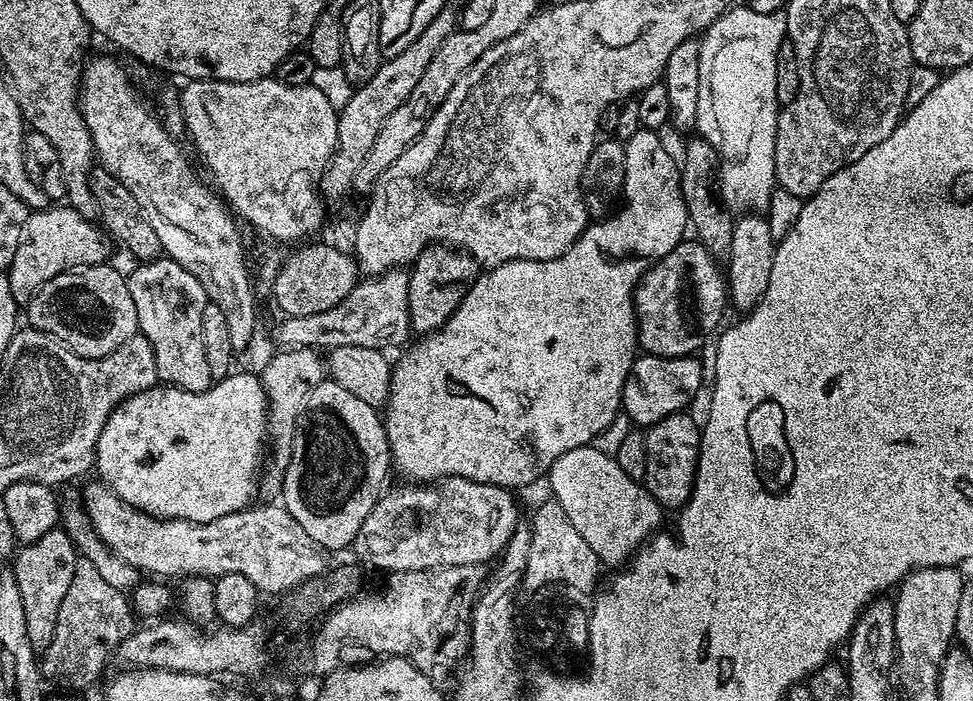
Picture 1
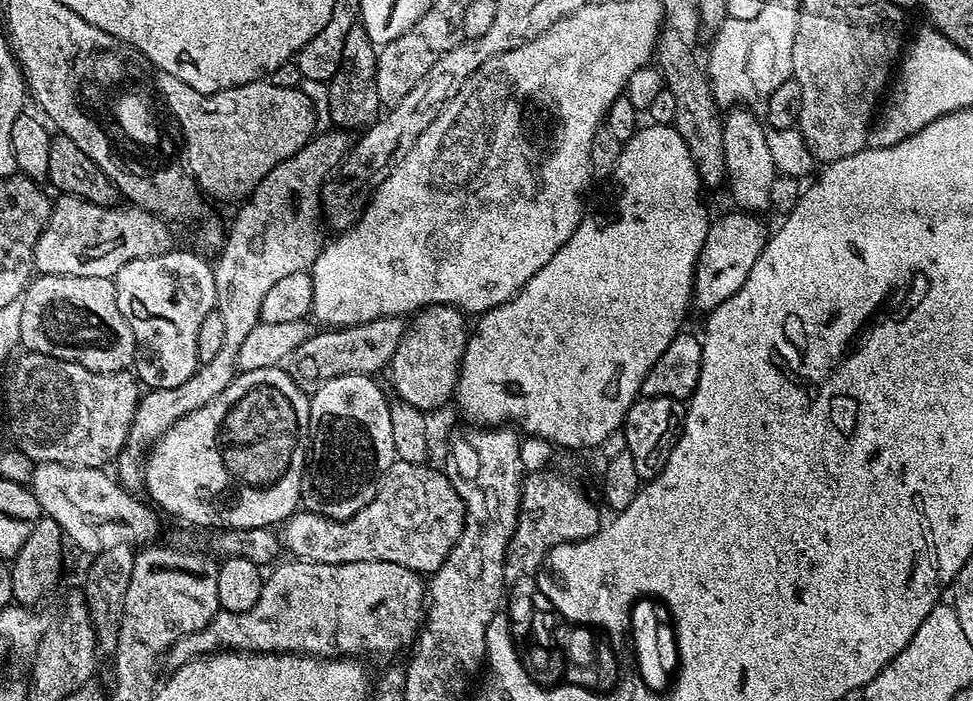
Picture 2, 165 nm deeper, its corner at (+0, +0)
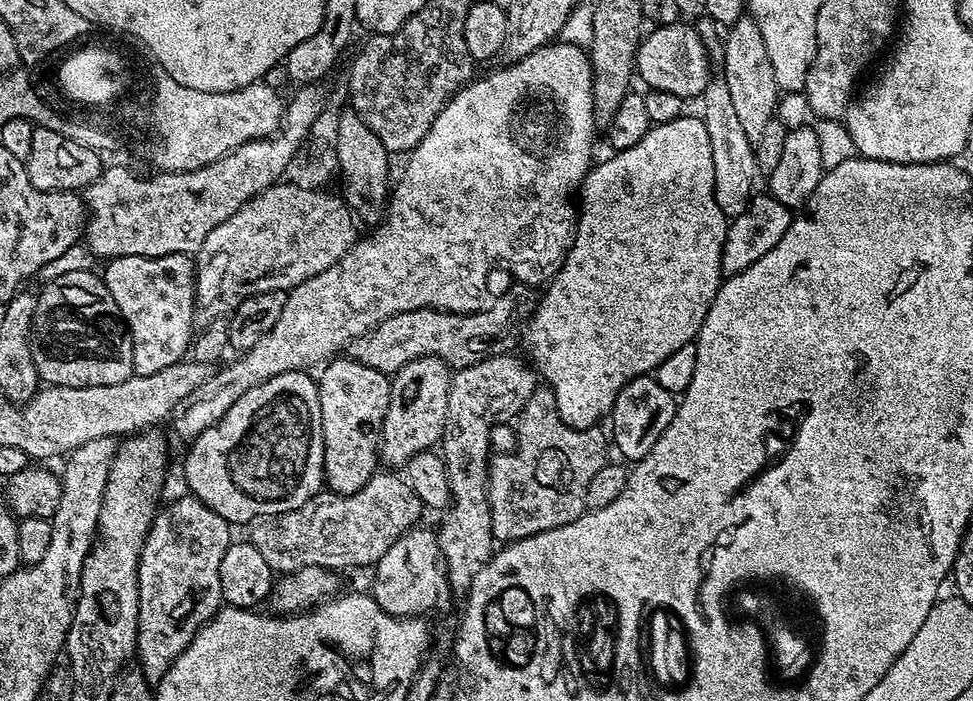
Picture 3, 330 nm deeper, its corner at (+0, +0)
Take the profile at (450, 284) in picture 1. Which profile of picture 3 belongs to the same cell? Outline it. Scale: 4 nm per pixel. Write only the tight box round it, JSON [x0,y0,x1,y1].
[380,356,452,470]

